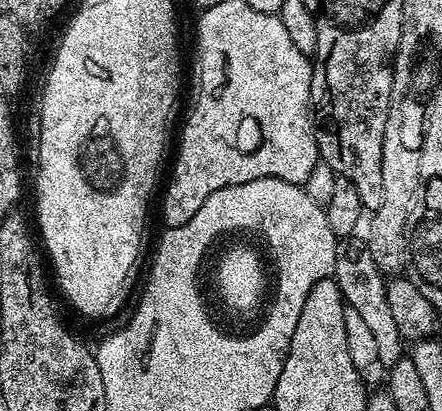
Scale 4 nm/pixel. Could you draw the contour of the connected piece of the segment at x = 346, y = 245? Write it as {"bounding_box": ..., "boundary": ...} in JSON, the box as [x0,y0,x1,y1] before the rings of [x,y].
{"bounding_box":[332,236,407,368],"boundary":[[[350,236],[338,241],[335,248],[335,268],[332,277],[339,284],[345,305],[355,308],[355,312],[359,312],[359,317],[366,322],[373,339],[377,341],[380,365],[385,368],[395,365],[406,353],[407,342],[401,337],[391,308],[387,305],[386,275],[382,274],[380,268],[375,264],[375,259],[371,256],[371,248],[364,237]]]}

